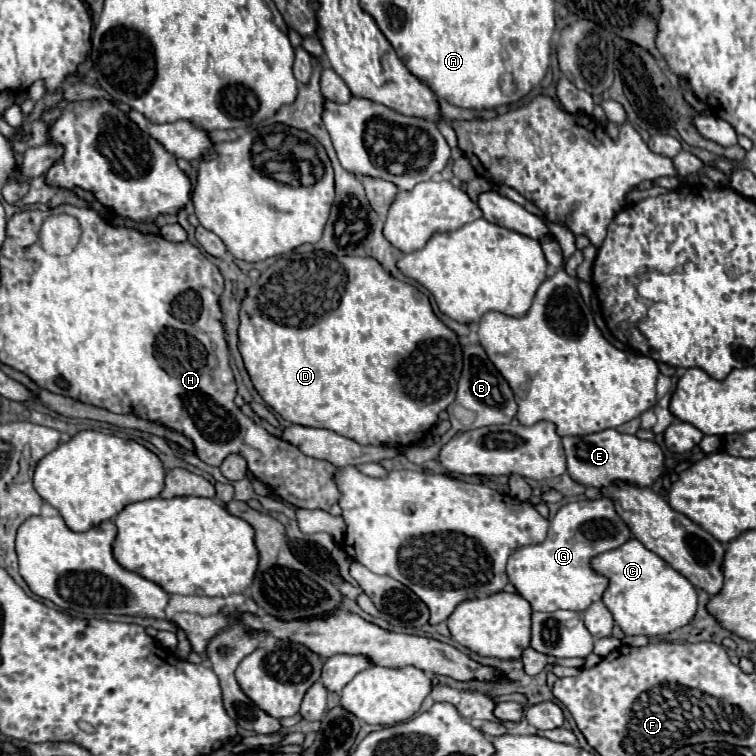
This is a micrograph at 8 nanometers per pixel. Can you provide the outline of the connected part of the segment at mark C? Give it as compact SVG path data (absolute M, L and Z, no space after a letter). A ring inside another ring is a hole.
M628 539L628 543L596 555L590 565L596 573L608 579L608 589L602 595L602 603L608 607L608 611L612 611L614 623L624 631L626 637L666 635L694 619L694 585L656 553L648 551L638 539Z

